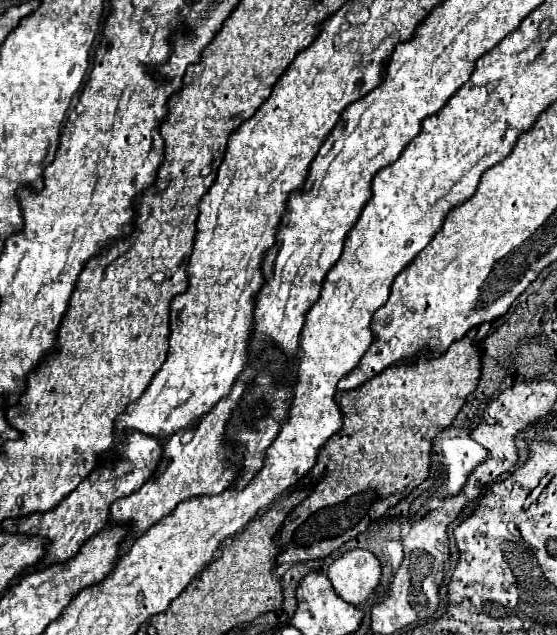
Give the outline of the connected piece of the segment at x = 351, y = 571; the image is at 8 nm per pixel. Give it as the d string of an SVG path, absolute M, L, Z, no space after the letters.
M354 548L330 564L328 578L340 598L358 606L374 592L380 580L380 562L370 550Z

